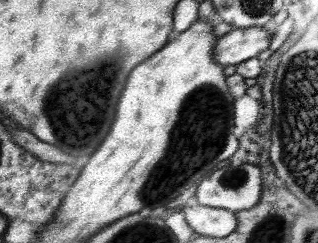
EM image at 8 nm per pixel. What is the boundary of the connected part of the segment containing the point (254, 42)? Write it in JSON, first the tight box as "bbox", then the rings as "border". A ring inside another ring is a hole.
{"bbox":[213,24,271,68],"border":[[[268,24],[261,27],[248,27],[245,29],[233,28],[227,34],[217,38],[213,46],[213,59],[225,68],[227,65],[237,65],[243,61],[257,56],[271,43],[271,29]]]}

